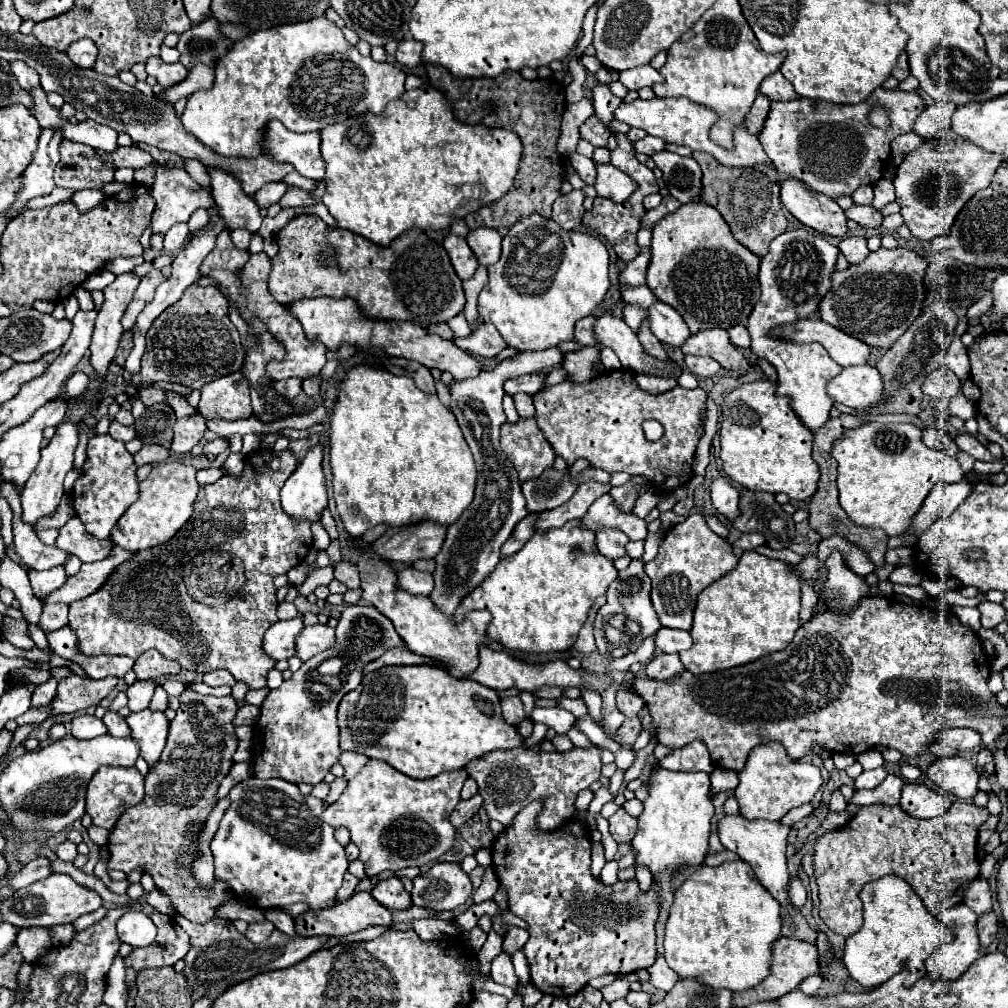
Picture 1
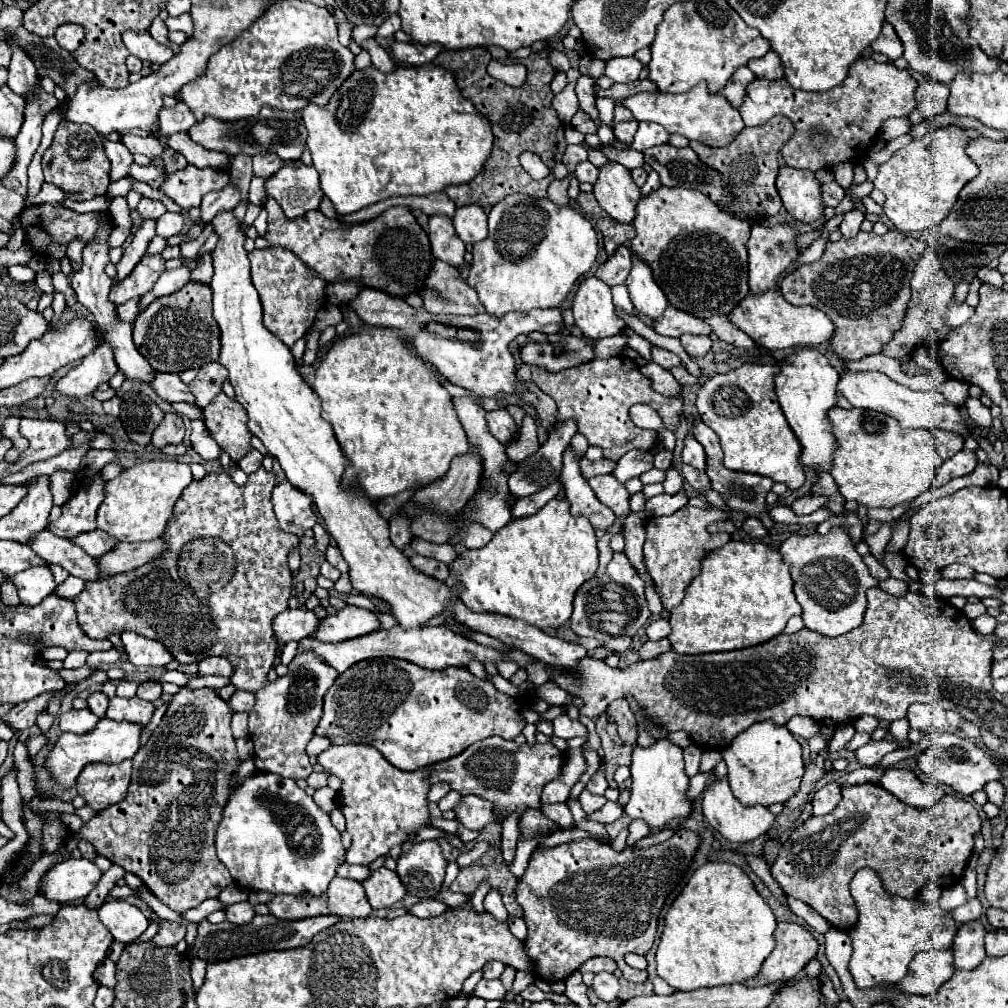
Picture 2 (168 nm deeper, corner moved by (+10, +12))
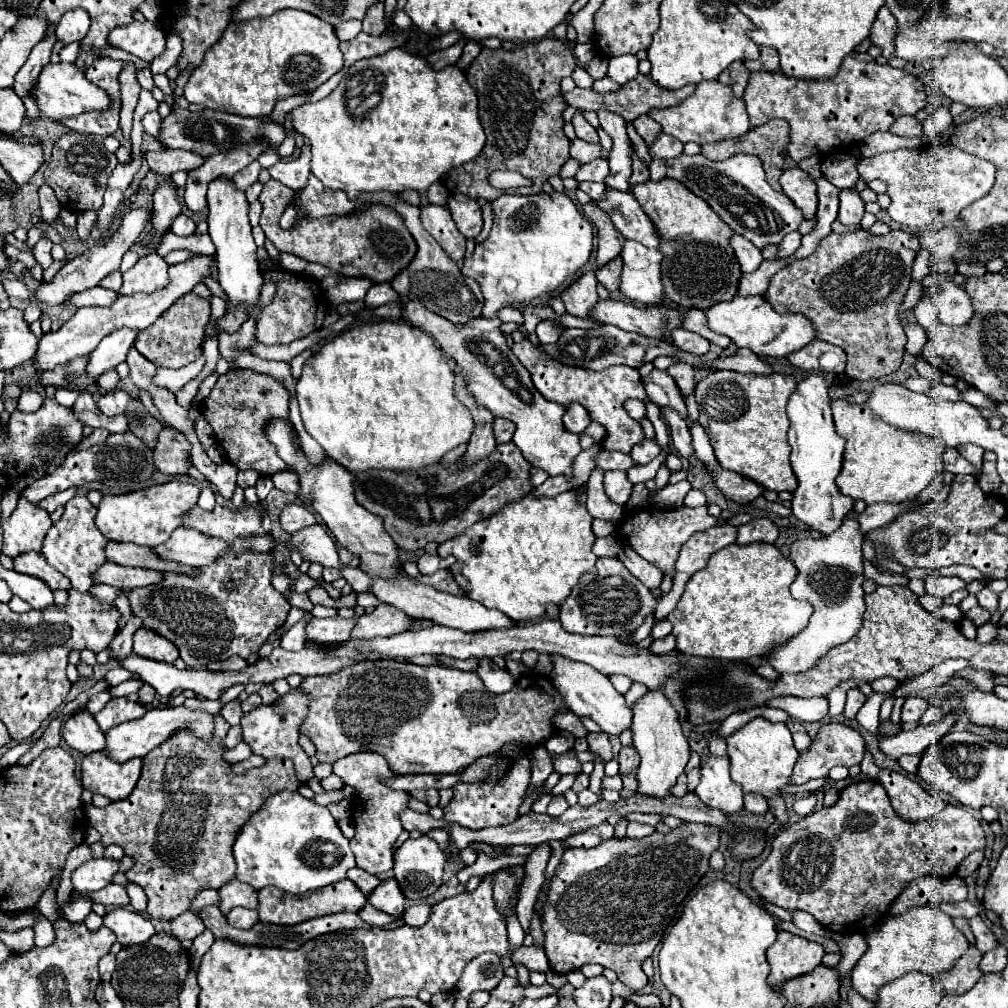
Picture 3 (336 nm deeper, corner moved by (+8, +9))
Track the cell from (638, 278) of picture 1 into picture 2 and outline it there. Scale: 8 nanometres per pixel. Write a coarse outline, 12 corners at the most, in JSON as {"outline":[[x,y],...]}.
{"outline":[[621,246],[595,276],[607,286],[625,284],[631,252]]}

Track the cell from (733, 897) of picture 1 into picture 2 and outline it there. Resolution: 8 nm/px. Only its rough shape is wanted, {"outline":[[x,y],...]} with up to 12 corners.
{"outline":[[707,862],[673,902],[657,974],[675,990],[753,978],[775,916]]}

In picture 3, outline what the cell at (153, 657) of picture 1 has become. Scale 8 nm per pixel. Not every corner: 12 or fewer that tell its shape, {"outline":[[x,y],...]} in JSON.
{"outline":[[145,627],[133,635],[133,653],[175,663],[179,651],[165,637]]}

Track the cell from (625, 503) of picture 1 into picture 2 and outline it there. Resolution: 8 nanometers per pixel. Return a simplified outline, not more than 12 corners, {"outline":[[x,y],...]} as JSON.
{"outline":[[629,450],[619,458],[615,478],[627,482],[653,468],[651,450]]}

